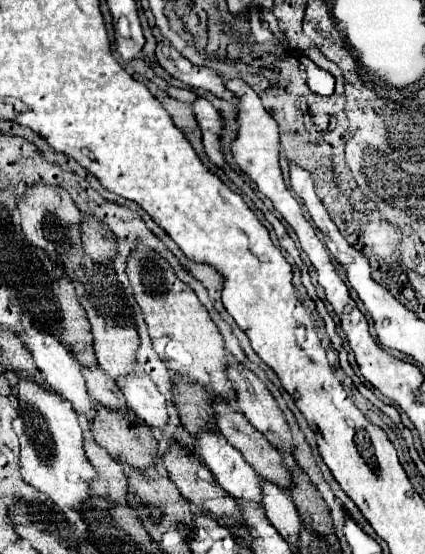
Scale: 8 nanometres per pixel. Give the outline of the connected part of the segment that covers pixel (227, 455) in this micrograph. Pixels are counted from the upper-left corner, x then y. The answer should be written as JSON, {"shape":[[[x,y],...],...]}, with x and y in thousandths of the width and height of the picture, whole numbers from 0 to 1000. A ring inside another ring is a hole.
{"shape":[[[480,778],[466,785],[466,792],[456,796],[466,807],[466,818],[475,821],[475,832],[485,836],[485,843],[499,850],[499,857],[508,861],[513,875],[546,894],[551,901],[565,904],[588,904],[588,908],[607,908],[616,912],[616,875],[612,875],[612,861],[598,850],[598,843],[588,836],[574,832],[574,825],[565,821],[560,810],[551,810],[518,782],[508,778]]]}

